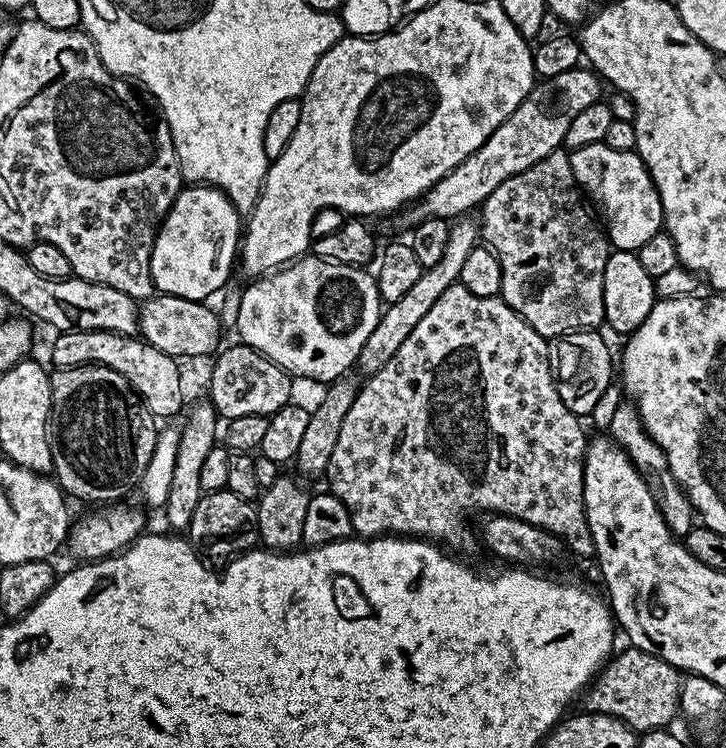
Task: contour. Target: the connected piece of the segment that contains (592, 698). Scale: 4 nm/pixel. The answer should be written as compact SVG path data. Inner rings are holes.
M631 646L625 652L617 651L596 673L591 684L583 693L583 711L610 714L637 732L658 732L669 727L668 724L680 712L681 673L670 662L662 662L646 650Z

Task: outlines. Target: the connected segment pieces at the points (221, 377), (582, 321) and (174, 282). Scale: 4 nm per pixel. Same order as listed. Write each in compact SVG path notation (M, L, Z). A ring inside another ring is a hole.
M235 343L228 349L225 347L211 361L211 363L213 362L212 377L208 380L208 392L212 395L209 396L210 402L216 408L217 417L230 421L234 418L242 418L242 414L273 416L293 399L293 377L283 368L278 367L273 360L266 358L248 344Z
M564 150L546 154L546 158L534 162L530 170L506 178L479 209L478 227L483 243L492 249L502 266L500 296L542 337L555 338L577 330L596 330L604 324L602 274L606 274L610 241L601 221L594 212L592 217L591 211L585 193L574 178L568 152Z
M200 182L195 186L181 187L176 201L168 215L164 217L156 241L152 247L151 283L155 291L166 296L177 296L187 300L207 301L228 280L232 263L237 263L238 249L242 244L242 213L232 204L232 200L222 190L209 188Z

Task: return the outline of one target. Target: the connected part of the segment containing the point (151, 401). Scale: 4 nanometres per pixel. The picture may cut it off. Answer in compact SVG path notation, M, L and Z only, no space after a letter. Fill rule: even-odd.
M82 330L62 332L52 344L52 360L56 368L78 368L85 364L101 364L102 367L122 374L128 384L147 403L157 418L176 416L184 404L184 380L180 377L177 357L162 354L153 344L136 336L120 336L117 332Z

